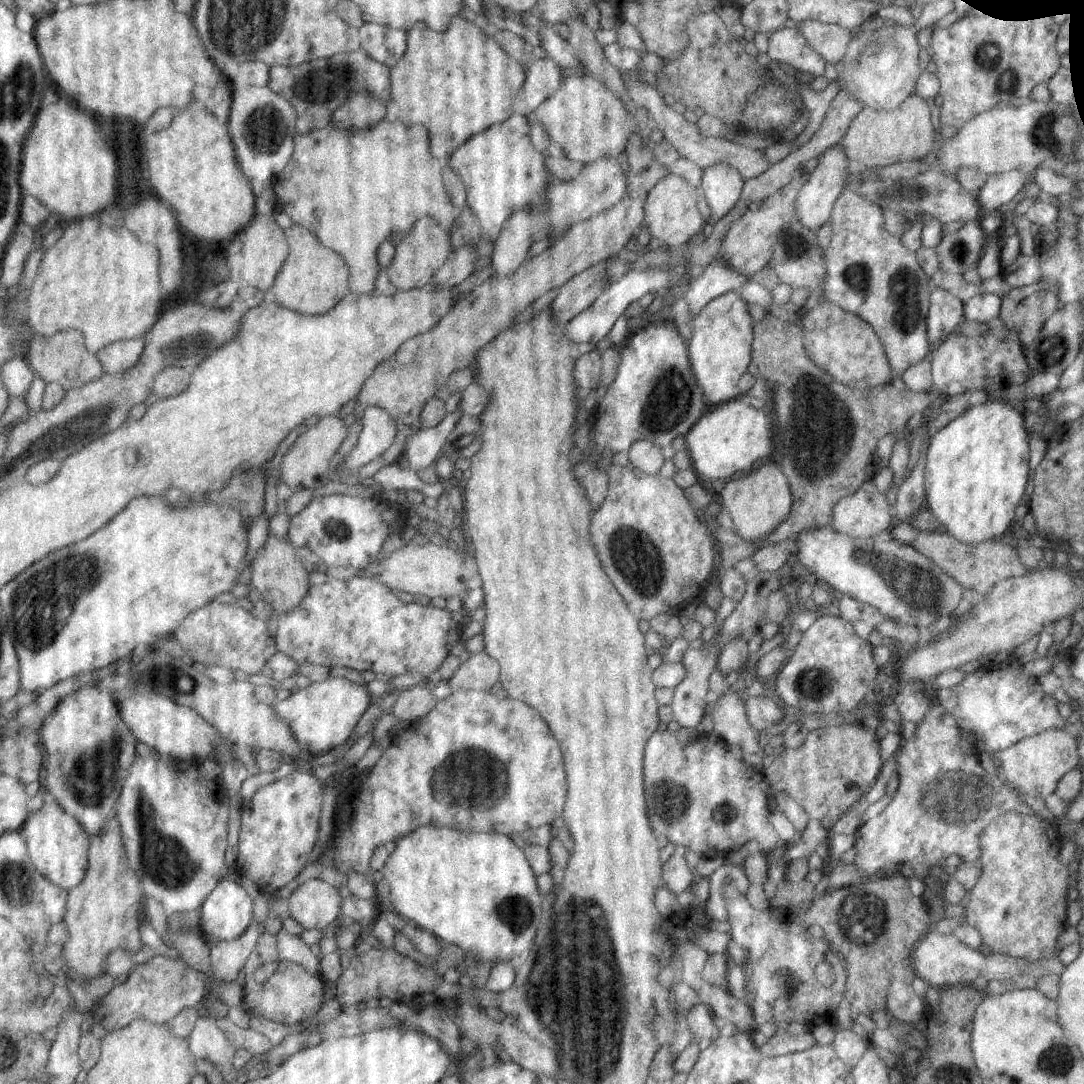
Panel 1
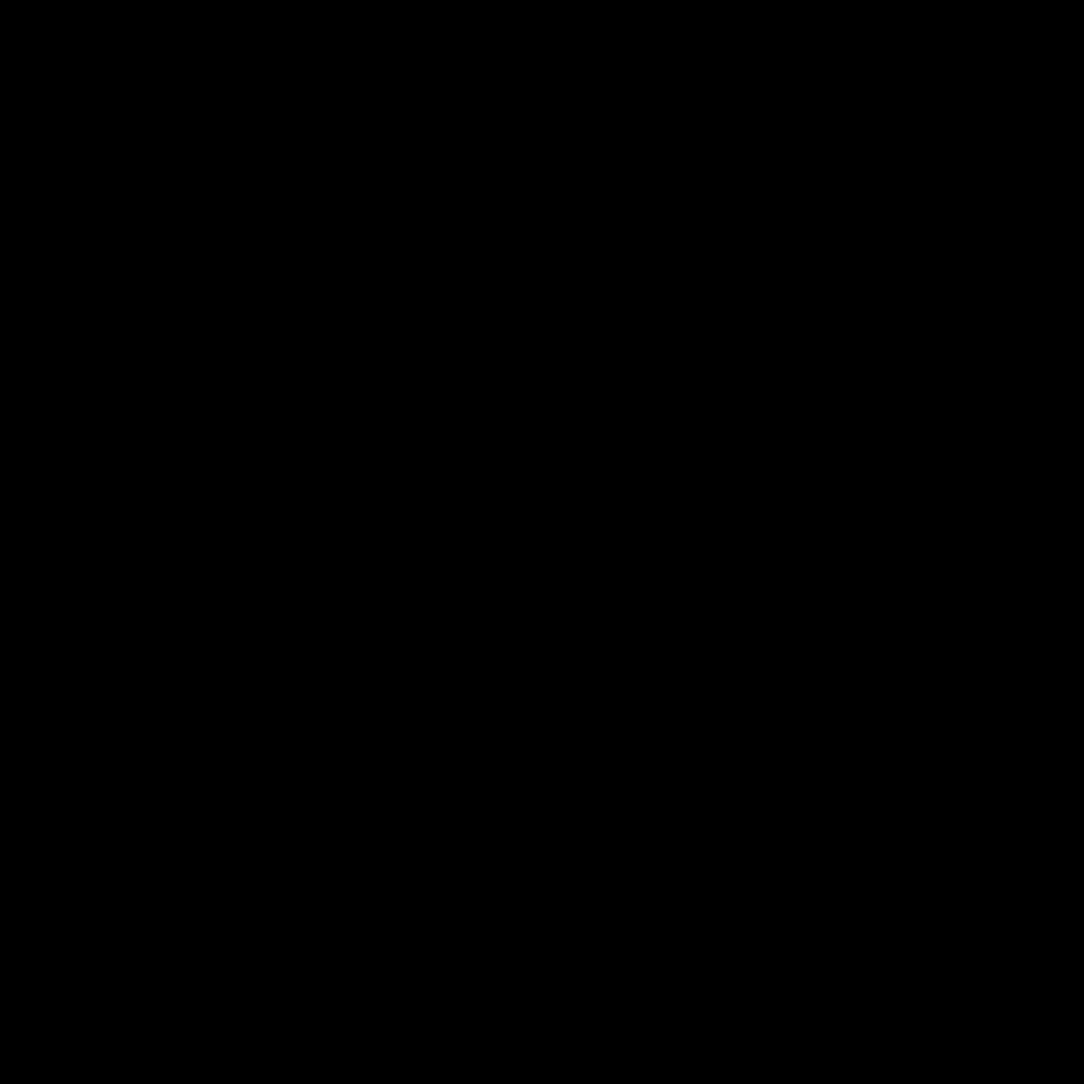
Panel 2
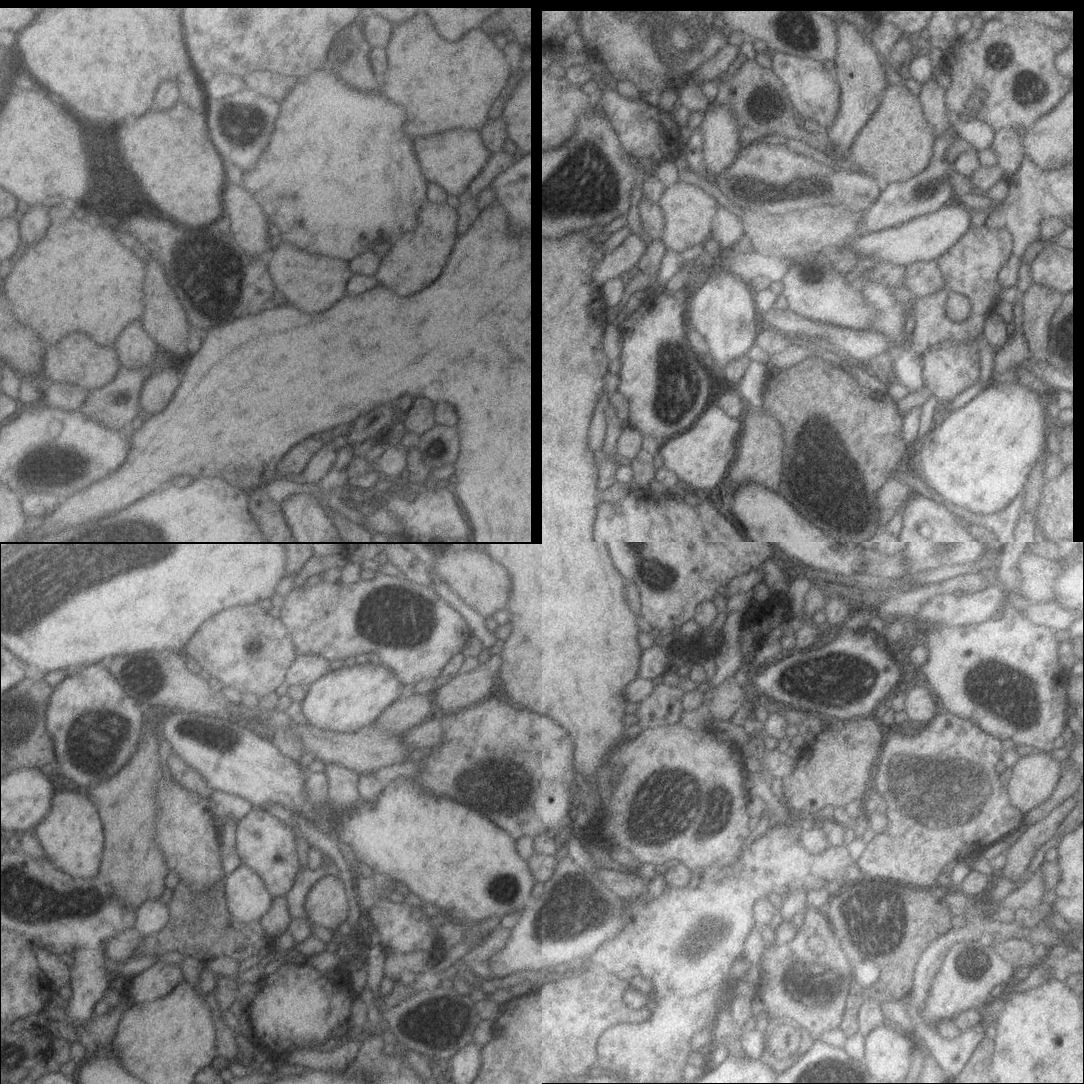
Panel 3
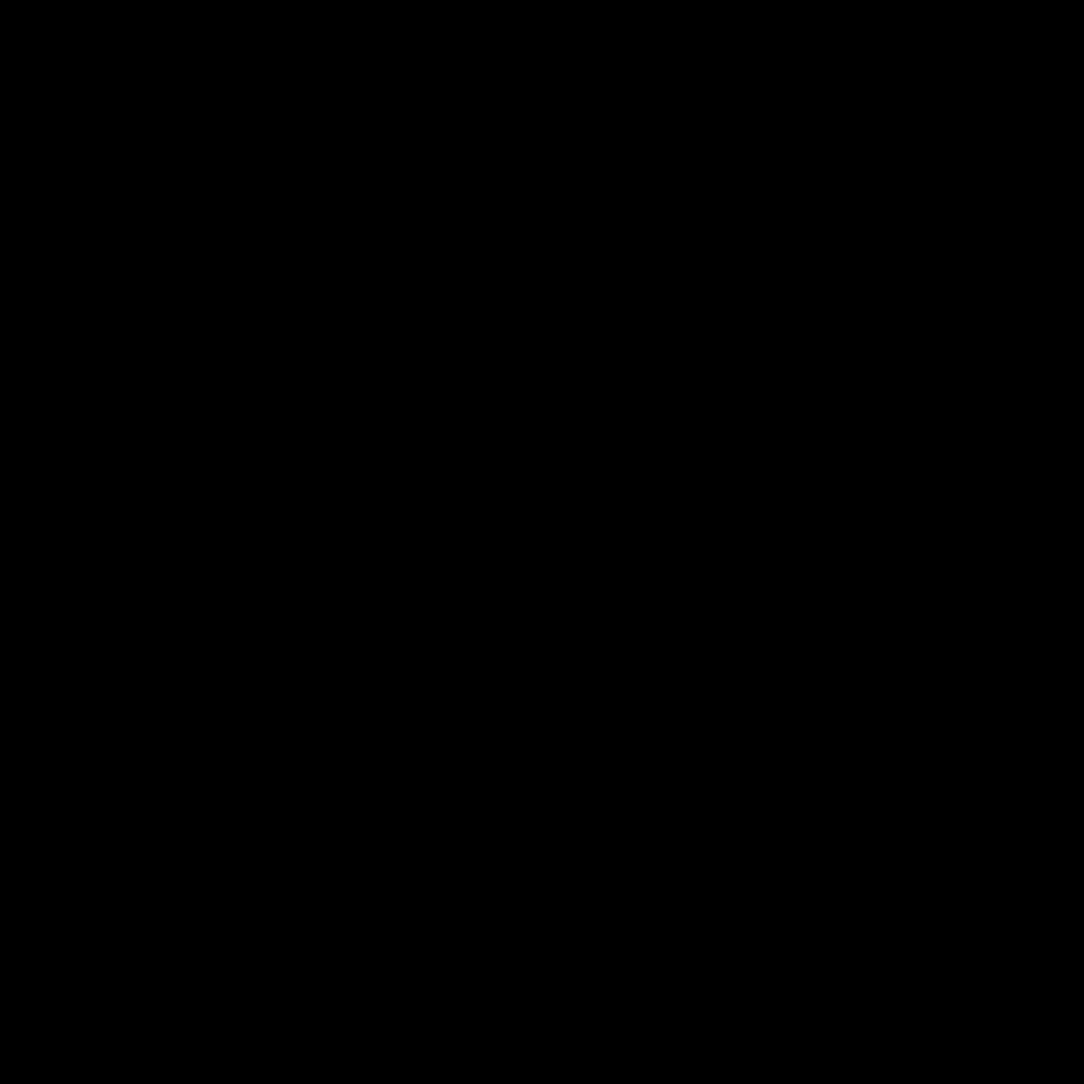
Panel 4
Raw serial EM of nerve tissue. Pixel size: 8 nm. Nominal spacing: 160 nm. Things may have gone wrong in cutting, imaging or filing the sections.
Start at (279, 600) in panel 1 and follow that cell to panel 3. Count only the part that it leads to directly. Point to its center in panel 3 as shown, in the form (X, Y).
(268, 517)

